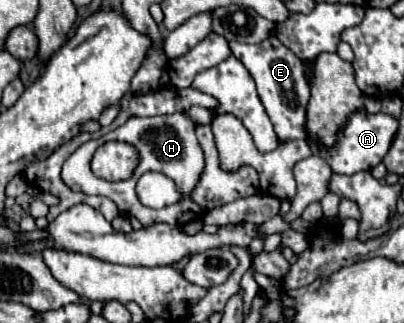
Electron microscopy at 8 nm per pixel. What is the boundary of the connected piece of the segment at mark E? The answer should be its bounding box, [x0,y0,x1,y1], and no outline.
[229,36,309,140]

